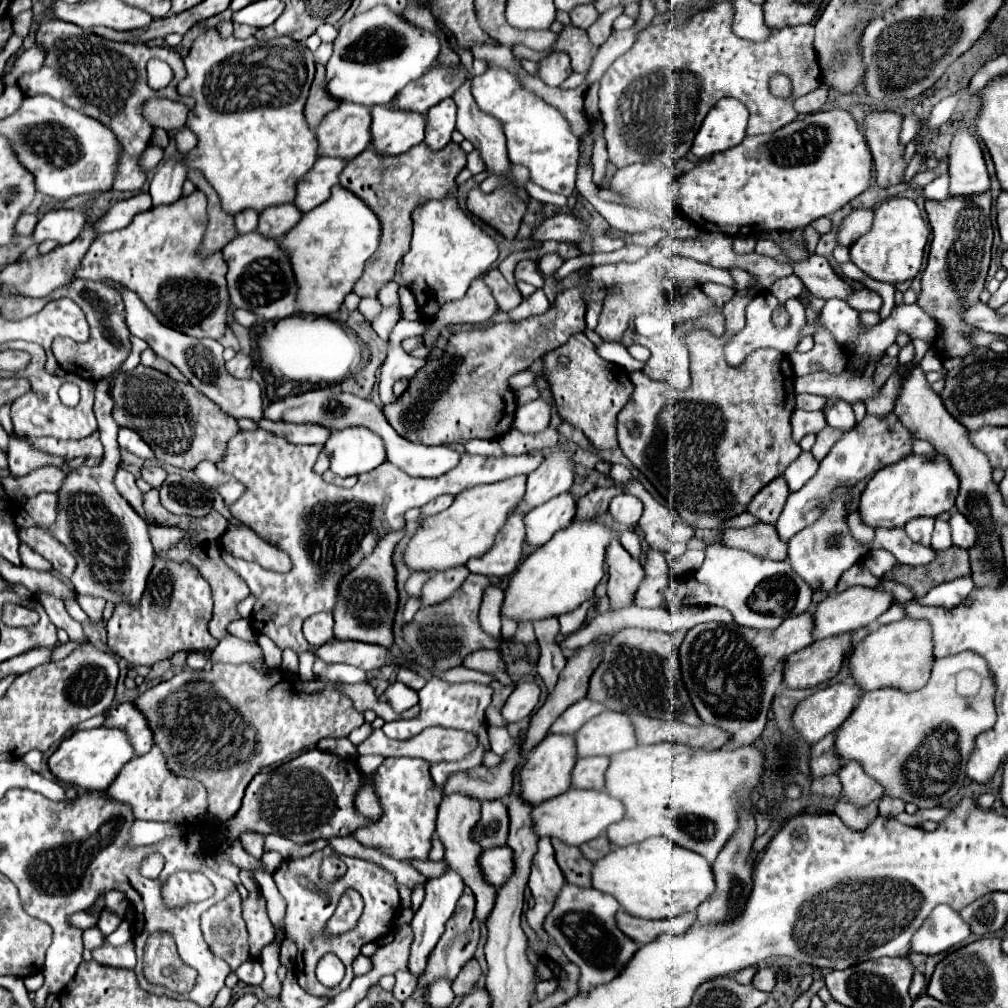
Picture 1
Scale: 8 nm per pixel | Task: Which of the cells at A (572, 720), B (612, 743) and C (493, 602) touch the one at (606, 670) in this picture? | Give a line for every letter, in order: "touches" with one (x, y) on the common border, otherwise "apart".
A: touches (597, 701)
B: touches (618, 711)
C: apart

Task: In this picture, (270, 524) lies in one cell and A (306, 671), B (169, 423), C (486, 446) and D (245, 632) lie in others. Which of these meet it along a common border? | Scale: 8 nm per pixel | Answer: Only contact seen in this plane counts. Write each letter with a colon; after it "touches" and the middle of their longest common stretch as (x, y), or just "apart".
A: touches (309, 652)
B: touches (225, 446)
C: touches (484, 456)
D: touches (252, 626)

